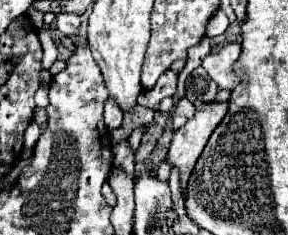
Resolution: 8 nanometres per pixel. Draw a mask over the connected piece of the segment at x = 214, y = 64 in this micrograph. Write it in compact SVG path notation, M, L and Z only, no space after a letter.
M229 43L221 51L209 53L203 59L203 69L217 83L219 89L233 89L233 87L237 87L239 79L233 73L231 65L237 61L239 53L241 53L241 45L239 43Z

